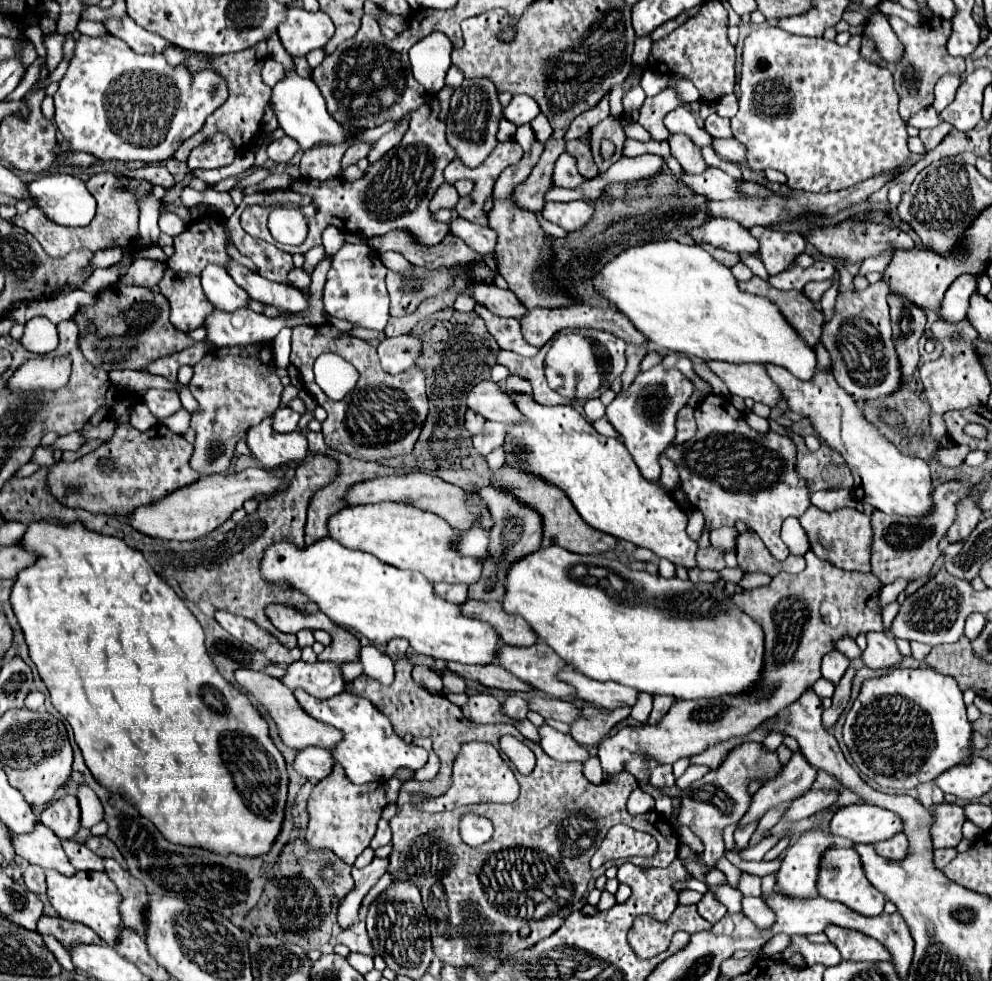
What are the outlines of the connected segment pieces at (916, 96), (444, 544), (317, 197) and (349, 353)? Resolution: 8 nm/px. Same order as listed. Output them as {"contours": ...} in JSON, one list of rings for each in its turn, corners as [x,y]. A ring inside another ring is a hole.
{"contours":[[[[894,17],[890,23],[892,23],[896,35],[900,37],[900,41],[904,43],[906,53],[904,53],[904,59],[900,63],[896,63],[896,65],[884,63],[884,67],[888,67],[896,79],[896,91],[900,95],[900,117],[906,121],[910,115],[932,105],[934,85],[940,81],[942,75],[946,75],[946,73],[962,75],[964,73],[964,59],[952,57],[946,51],[946,41],[948,41],[950,31],[952,31],[948,19],[936,17],[932,21],[926,21],[924,25],[918,25],[918,27],[908,25],[900,17]]],[[[374,503],[374,505],[360,505],[360,507],[344,507],[342,511],[334,513],[328,519],[328,537],[332,537],[334,541],[338,541],[340,545],[348,547],[348,549],[362,549],[366,553],[372,553],[374,557],[378,557],[380,561],[400,567],[400,569],[410,569],[410,571],[420,571],[430,583],[476,583],[480,579],[480,563],[472,557],[464,557],[458,555],[452,547],[450,541],[456,535],[456,531],[438,515],[428,513],[428,511],[420,511],[416,507],[408,507],[404,503]]],[[[428,97],[424,107],[416,109],[410,119],[410,129],[404,139],[384,155],[384,159],[376,161],[368,167],[368,175],[358,181],[344,181],[340,177],[328,181],[300,179],[290,189],[300,195],[312,197],[312,203],[302,209],[308,221],[308,237],[302,245],[282,245],[288,253],[306,253],[308,249],[322,243],[320,235],[326,225],[334,225],[340,231],[362,233],[366,237],[384,235],[392,229],[406,229],[416,239],[424,241],[424,245],[440,243],[448,233],[446,223],[436,222],[429,210],[430,199],[436,189],[444,183],[440,173],[440,153],[454,153],[444,137],[444,121],[438,119],[438,99]]],[[[330,323],[298,325],[292,333],[290,363],[300,371],[304,389],[310,395],[314,395],[316,401],[328,413],[326,421],[322,423],[322,433],[330,447],[344,451],[350,457],[362,459],[362,461],[382,461],[382,459],[412,453],[420,437],[422,423],[426,421],[426,415],[428,415],[428,395],[426,395],[426,385],[424,385],[424,373],[420,367],[412,367],[404,373],[390,375],[380,367],[376,349],[368,341],[348,337]],[[328,351],[344,357],[360,373],[356,389],[352,389],[340,401],[332,401],[316,385],[314,373],[312,373],[314,359]]]]}

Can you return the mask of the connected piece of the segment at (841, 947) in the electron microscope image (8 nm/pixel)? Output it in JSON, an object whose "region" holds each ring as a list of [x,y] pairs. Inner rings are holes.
{"region":[[[828,925],[824,933],[846,961],[890,961],[888,951],[876,943],[876,939],[870,939],[864,933],[836,925]]]}

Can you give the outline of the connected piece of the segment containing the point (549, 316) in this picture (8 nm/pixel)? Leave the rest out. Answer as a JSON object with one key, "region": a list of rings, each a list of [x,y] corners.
{"region":[[[570,305],[570,307],[554,307],[554,309],[536,307],[536,309],[528,311],[528,315],[524,315],[522,327],[524,327],[524,337],[534,347],[542,347],[546,341],[550,341],[562,329],[584,329],[584,327],[602,329],[612,335],[618,335],[620,339],[626,341],[626,345],[638,347],[638,345],[646,343],[646,339],[640,335],[640,331],[636,331],[636,327],[632,327],[632,323],[628,323],[628,319],[624,319],[624,315],[620,315],[618,311],[612,311],[612,307],[610,309],[598,309],[598,307],[586,307],[586,305]]]}

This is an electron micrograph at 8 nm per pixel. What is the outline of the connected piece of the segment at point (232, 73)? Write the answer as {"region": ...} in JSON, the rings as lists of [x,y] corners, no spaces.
{"region":[[[266,41],[262,43],[256,43],[254,47],[250,49],[244,49],[244,51],[238,51],[238,53],[228,53],[228,55],[208,55],[208,53],[196,53],[196,51],[188,51],[188,49],[182,49],[186,53],[186,61],[184,61],[184,67],[188,67],[190,71],[198,73],[202,69],[212,69],[216,71],[218,75],[222,75],[228,83],[228,99],[224,105],[220,105],[204,123],[204,127],[194,133],[190,139],[186,139],[174,153],[174,159],[180,161],[180,163],[186,163],[188,161],[188,155],[192,149],[208,143],[216,133],[226,133],[230,139],[232,139],[232,145],[236,151],[246,151],[246,149],[254,149],[254,143],[256,143],[256,135],[258,131],[262,129],[262,117],[264,117],[264,111],[266,111],[266,105],[270,103],[270,95],[272,95],[272,87],[268,87],[262,77],[260,77],[260,71],[262,71],[262,65],[268,57],[268,51],[266,51]]]}

